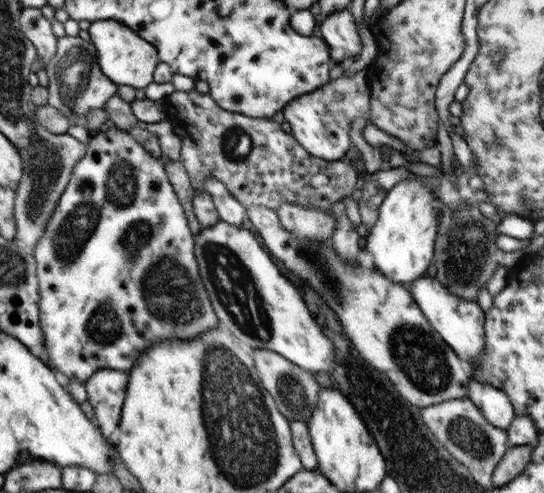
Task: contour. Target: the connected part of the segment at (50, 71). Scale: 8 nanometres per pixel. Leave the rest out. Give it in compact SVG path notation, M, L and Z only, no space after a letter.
M79 36L57 38L56 54L45 70L49 78L47 104L59 110L71 124L87 128L87 114L92 108L104 108L111 96L118 94L117 84L102 74L98 66L98 53L90 41Z

